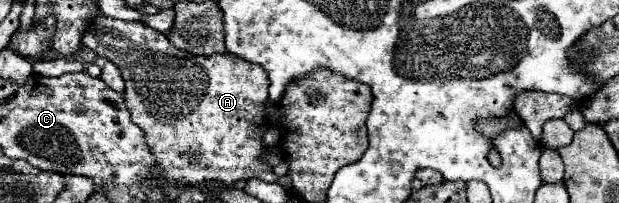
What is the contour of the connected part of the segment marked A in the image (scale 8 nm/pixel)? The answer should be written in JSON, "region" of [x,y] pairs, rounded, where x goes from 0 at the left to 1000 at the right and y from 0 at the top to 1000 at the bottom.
{"region":[[[153,79],[141,167],[134,177],[134,217],[170,276],[195,345],[202,384],[202,512],[212,552],[212,591],[228,621],[237,670],[237,709],[254,778],[260,828],[260,867],[267,887],[279,887],[279,906],[309,906],[318,916],[325,897],[357,897],[376,906],[389,877],[422,877],[431,897],[444,897],[447,867],[441,837],[422,798],[422,759],[428,719],[422,680],[431,640],[431,581],[425,562],[425,502],[431,493],[435,384],[425,335],[415,315],[402,315],[376,266],[344,266],[341,286],[312,276],[283,236],[273,187],[231,108],[195,108],[176,79]]]}

